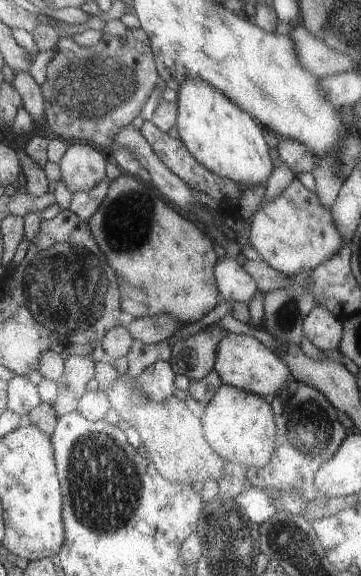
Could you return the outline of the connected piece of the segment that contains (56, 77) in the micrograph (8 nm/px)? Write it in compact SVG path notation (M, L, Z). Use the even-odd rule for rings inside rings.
M142 27L128 29L126 36L105 34L96 46L82 48L82 44L69 37L62 37L56 44L56 54L47 64L47 76L42 84L48 128L54 132L56 124L74 124L82 126L88 118L88 124L102 134L94 134L88 142L94 142L96 147L112 149L112 140L116 139L122 128L129 126L132 120L138 120L142 112L146 112L146 104L150 104L150 96L154 96L154 88L162 85L164 80L158 72L153 47ZM90 94L90 106L88 106ZM106 104L106 106L104 106ZM104 120L104 128L102 128Z

